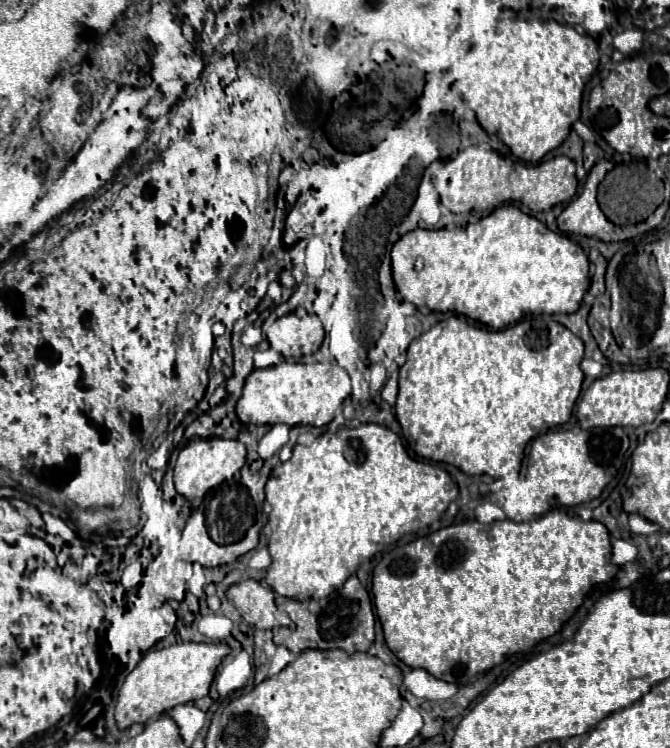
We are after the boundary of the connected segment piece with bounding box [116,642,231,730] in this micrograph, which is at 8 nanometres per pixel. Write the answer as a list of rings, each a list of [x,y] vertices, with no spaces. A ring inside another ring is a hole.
[[[182,642],[162,650],[146,652],[140,664],[128,674],[126,682],[118,692],[118,704],[116,704],[118,728],[126,730],[132,724],[146,724],[152,716],[164,714],[178,704],[194,702],[198,698],[208,696],[208,688],[214,680],[216,668],[230,651],[230,647],[223,642],[208,642],[208,644]]]

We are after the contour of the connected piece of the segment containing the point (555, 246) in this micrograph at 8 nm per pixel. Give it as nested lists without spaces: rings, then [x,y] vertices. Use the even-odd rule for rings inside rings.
[[[513,203],[501,205],[476,224],[468,224],[466,230],[412,230],[392,246],[390,256],[394,284],[404,300],[412,302],[414,306],[426,306],[428,310],[436,312],[454,310],[456,314],[462,314],[492,330],[506,328],[514,322],[536,314],[576,312],[584,292],[590,286],[590,262],[584,250],[578,244],[574,244],[567,235],[548,230],[540,220],[524,213]],[[416,256],[424,260],[424,268],[420,272],[416,272],[410,266],[410,262],[416,262]]]

